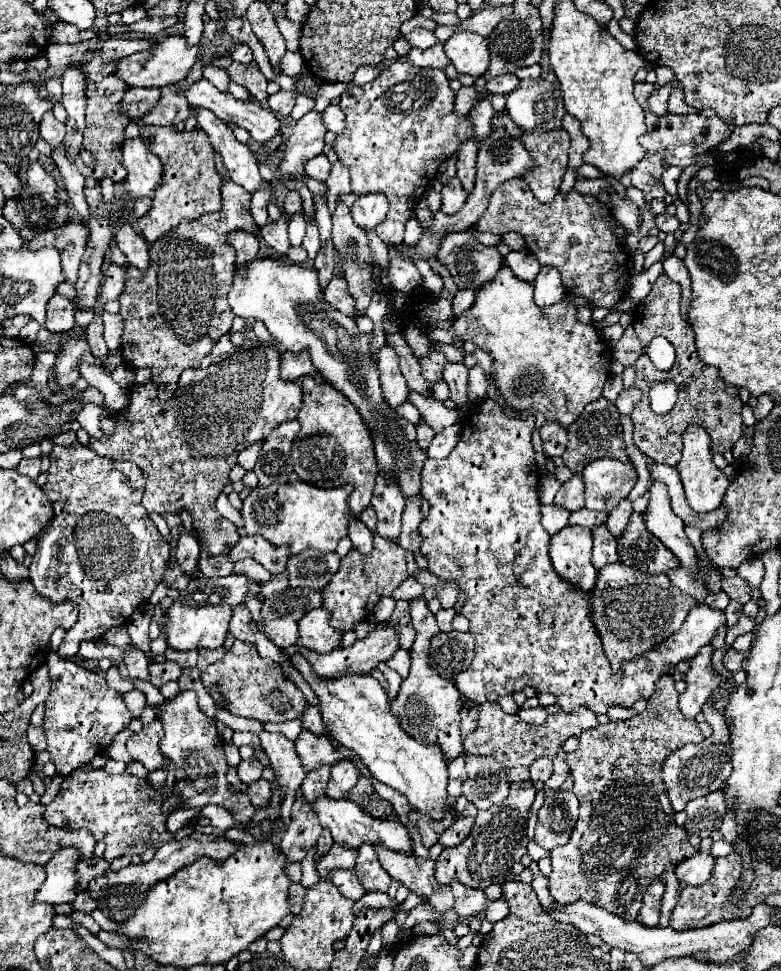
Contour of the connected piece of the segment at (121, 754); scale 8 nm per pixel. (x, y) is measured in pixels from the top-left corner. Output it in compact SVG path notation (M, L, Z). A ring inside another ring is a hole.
M122 730L120 734L116 734L116 738L112 740L112 744L106 748L106 752L108 752L110 758L122 760L122 762L126 762L126 764L132 762L132 756L130 756L128 750L126 750L126 740L128 740L130 734L132 734L130 730Z

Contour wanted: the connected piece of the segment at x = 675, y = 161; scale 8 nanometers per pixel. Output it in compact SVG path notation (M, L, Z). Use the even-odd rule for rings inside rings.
M654 114L654 124L648 124L648 132L638 138L640 146L644 148L644 158L630 170L632 186L644 192L644 200L652 202L654 198L662 200L666 196L666 190L662 186L662 172L668 166L680 166L680 164L694 164L696 156L706 154L714 150L720 142L730 138L732 128L726 126L718 116L704 118L700 114L688 114L688 116L674 116L674 114L664 114L656 116Z

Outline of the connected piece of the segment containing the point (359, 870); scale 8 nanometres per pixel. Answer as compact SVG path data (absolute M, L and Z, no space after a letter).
M362 844L358 848L358 858L356 858L356 874L360 878L360 884L368 892L388 892L390 888L390 874L382 868L378 854L374 846Z

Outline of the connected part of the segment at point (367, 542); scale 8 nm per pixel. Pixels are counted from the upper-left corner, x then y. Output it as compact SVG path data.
M358 518L350 520L348 538L352 540L354 548L360 550L360 554L368 554L372 550L372 532Z

